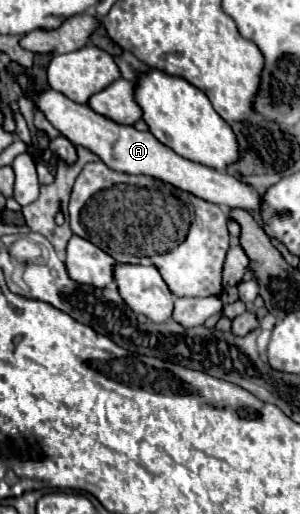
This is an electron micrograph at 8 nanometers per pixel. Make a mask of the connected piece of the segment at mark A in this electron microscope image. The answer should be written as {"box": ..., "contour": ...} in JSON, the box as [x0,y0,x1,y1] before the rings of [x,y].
{"box":[18,75,264,215],"contour":[[[18,75],[18,83],[28,93],[28,97],[34,101],[34,105],[48,117],[48,121],[64,137],[68,137],[74,145],[82,145],[82,147],[90,149],[92,153],[96,153],[108,167],[122,171],[122,173],[134,173],[134,175],[140,173],[140,175],[160,179],[160,181],[170,183],[178,189],[184,189],[184,191],[188,191],[188,193],[192,193],[192,195],[196,195],[208,203],[216,203],[224,209],[244,209],[244,211],[254,211],[258,215],[262,213],[264,197],[252,185],[246,185],[228,173],[222,173],[222,171],[216,171],[212,167],[188,161],[188,159],[180,157],[178,153],[174,153],[164,143],[160,143],[150,131],[138,131],[132,125],[114,123],[112,119],[106,119],[106,117],[98,115],[96,111],[92,111],[88,105],[74,103],[54,89],[38,93],[32,87],[30,79],[24,75]]]}

